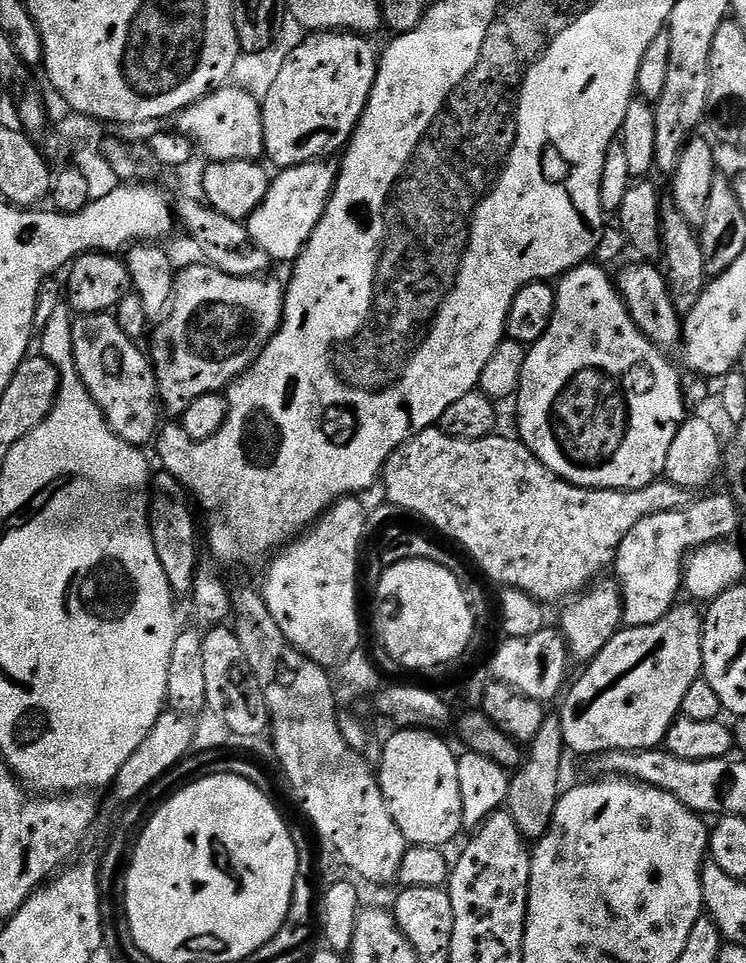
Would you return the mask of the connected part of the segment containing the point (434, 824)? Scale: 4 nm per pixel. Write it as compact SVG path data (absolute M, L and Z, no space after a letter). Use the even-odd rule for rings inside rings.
M400 728L392 737L383 741L384 753L378 767L380 789L384 795L386 806L390 810L390 818L402 830L404 839L409 845L430 846L440 848L448 844L464 828L462 818L462 790L458 786L457 753L444 740L439 740L437 733L422 728Z

